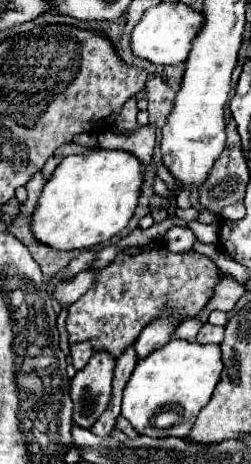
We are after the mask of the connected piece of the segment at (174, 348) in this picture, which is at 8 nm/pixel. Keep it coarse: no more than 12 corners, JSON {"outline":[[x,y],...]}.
{"outline":[[171,340],[141,358],[121,416],[189,436],[223,370],[217,344]]}

